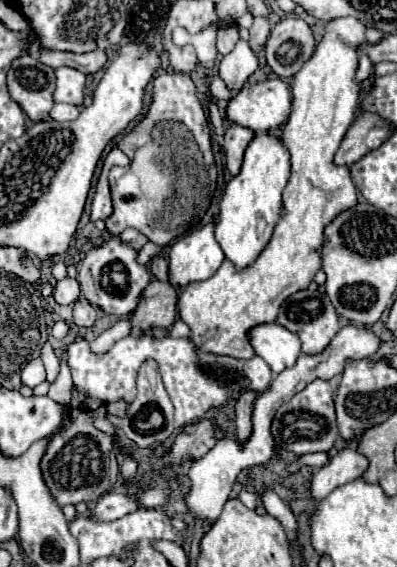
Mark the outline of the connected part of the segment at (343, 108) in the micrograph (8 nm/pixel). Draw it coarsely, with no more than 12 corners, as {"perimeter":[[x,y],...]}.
{"perimeter":[[337,17],[291,81],[285,217],[243,271],[189,283],[205,353],[251,359],[357,205],[333,161],[361,105],[365,23]]}

